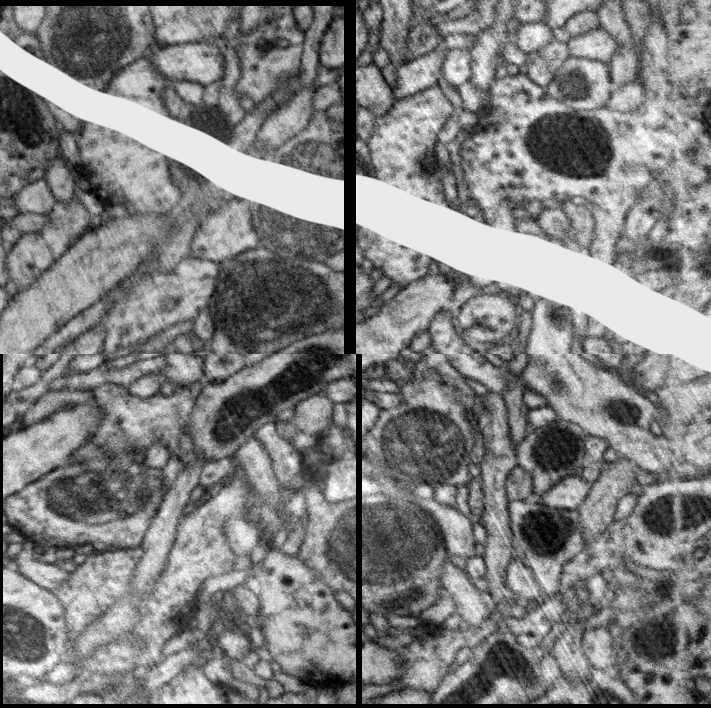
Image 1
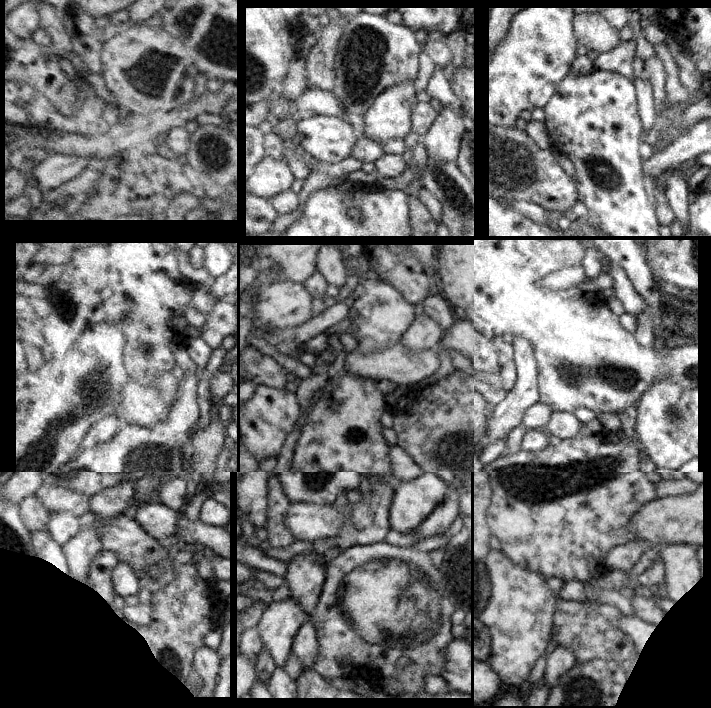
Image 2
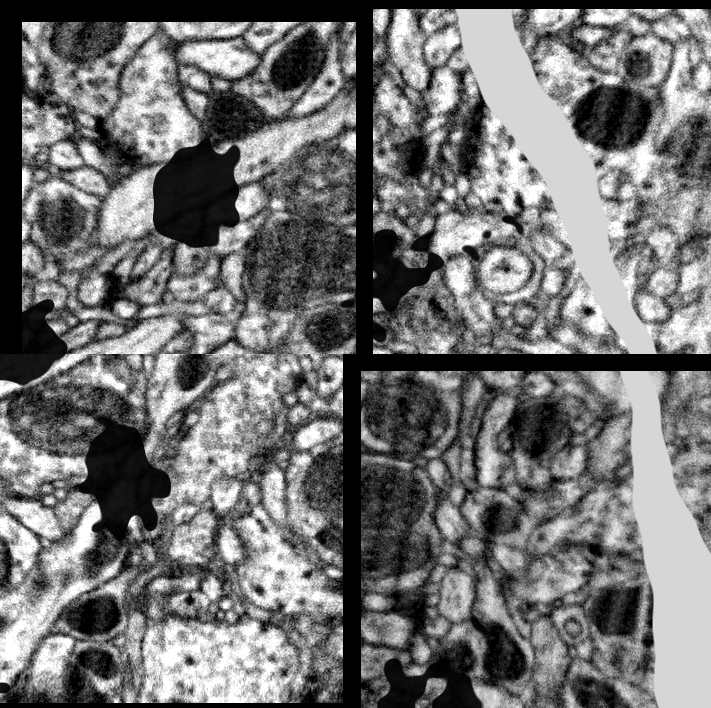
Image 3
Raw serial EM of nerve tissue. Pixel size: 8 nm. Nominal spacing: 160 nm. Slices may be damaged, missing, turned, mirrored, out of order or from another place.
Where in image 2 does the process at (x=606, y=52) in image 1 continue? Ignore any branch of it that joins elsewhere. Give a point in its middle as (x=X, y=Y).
(x=56, y=499)

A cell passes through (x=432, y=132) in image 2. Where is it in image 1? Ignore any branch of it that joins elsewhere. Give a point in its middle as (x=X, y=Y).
(x=472, y=604)

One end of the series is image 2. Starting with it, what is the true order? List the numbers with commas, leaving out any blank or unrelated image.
2, 1, 3

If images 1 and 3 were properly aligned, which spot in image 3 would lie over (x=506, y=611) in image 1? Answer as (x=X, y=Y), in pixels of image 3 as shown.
(x=485, y=578)

